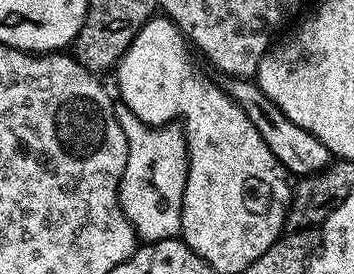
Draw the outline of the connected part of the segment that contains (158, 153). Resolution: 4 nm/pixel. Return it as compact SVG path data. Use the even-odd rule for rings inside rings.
M173 123L160 127L138 124L136 128L129 127L125 131L129 150L127 167L119 183L121 209L142 242L166 241L181 232L183 191L187 187L189 166L185 135Z

